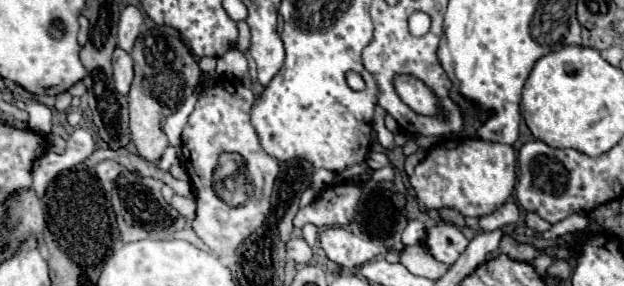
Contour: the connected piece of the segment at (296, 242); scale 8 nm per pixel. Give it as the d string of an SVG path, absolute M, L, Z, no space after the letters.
M292 237L288 243L286 243L286 253L292 261L304 265L312 259L312 249L308 247L308 243L304 239L298 239L298 237Z

